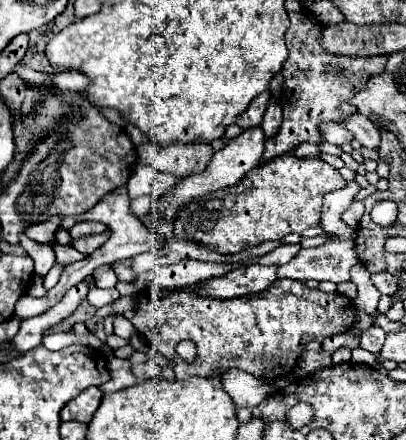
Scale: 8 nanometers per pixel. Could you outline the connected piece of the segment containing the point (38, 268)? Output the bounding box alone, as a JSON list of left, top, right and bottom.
[19,233,56,278]

